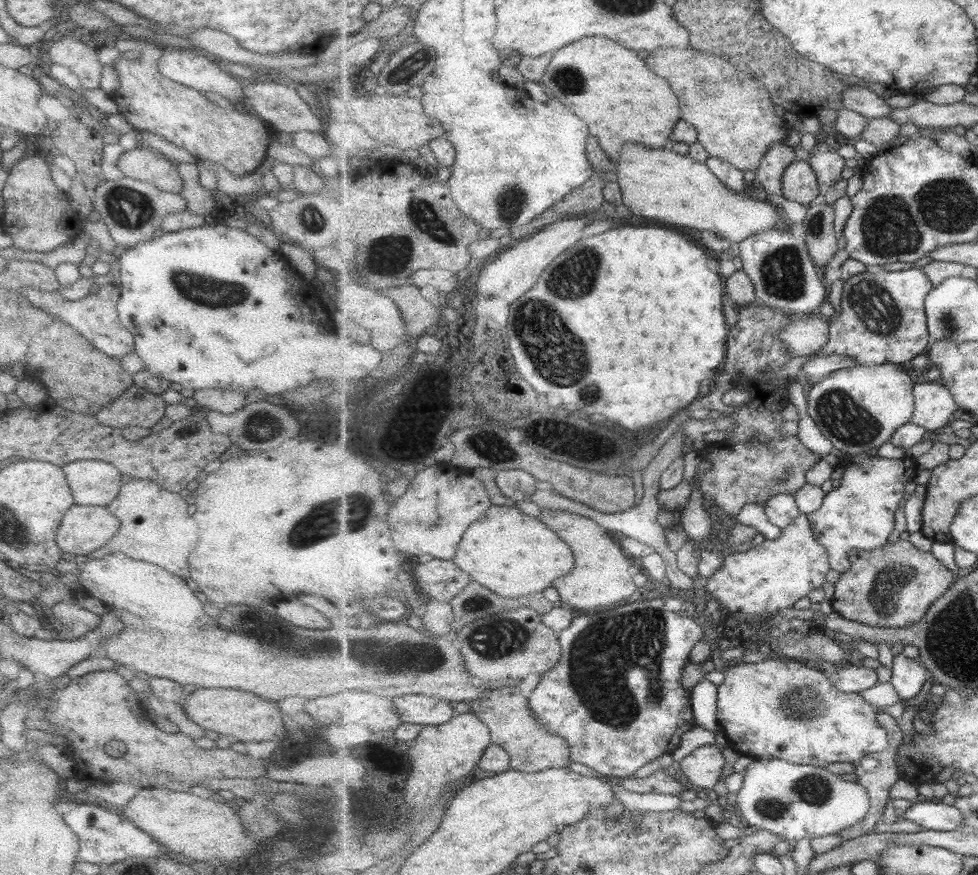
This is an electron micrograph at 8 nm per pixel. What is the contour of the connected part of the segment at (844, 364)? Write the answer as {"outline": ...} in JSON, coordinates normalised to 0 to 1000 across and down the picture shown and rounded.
{"outline":[[[833,407],[821,416],[818,427],[821,430],[821,435],[833,440],[836,437],[843,435],[850,426],[856,425],[856,423],[872,419],[878,416],[879,414],[876,410],[867,407]]]}

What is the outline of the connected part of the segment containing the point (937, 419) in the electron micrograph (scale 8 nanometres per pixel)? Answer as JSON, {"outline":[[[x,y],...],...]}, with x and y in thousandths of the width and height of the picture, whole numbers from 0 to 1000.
{"outline":[[[942,438],[935,441],[937,467],[933,482],[960,495],[964,487],[972,486],[973,475],[981,469],[975,449],[965,439]]]}

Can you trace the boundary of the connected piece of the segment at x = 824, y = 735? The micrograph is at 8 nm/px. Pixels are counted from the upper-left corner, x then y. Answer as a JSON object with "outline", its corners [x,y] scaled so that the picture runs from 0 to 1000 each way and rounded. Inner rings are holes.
{"outline":[[[784,753],[774,754],[773,757],[764,757],[757,760],[748,760],[740,763],[741,777],[734,784],[734,813],[733,823],[739,832],[739,838],[744,847],[744,853],[756,859],[758,863],[767,864],[769,866],[790,864],[791,867],[801,867],[809,870],[811,873],[827,873],[835,877],[843,877],[846,873],[855,871],[874,871],[878,869],[883,862],[890,859],[901,859],[909,853],[908,834],[898,824],[899,809],[889,805],[882,795],[878,792],[864,792],[858,790],[849,773],[844,770],[838,763],[833,762],[829,758],[819,757],[818,754],[806,753]]]}

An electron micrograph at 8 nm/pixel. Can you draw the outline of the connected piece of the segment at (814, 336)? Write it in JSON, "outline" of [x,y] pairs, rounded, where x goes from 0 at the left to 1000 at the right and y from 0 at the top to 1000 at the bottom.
{"outline":[[[835,358],[815,359],[808,369],[796,379],[809,407],[830,406],[844,398],[849,387],[849,369]]]}

